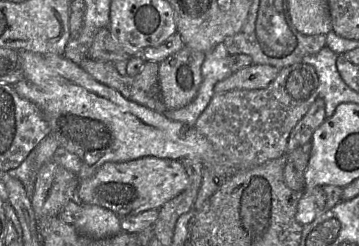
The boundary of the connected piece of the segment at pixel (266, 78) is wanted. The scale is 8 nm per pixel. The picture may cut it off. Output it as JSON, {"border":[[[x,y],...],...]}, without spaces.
{"border":[[[252,64],[217,82],[214,86],[214,93],[264,89],[277,77],[279,72],[280,69],[271,65]]]}

